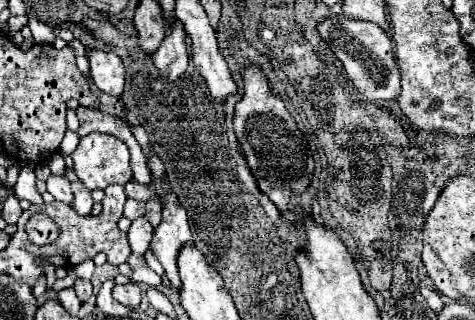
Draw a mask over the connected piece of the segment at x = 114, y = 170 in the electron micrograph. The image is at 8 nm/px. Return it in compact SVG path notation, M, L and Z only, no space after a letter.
M89 134L81 138L71 158L75 162L75 174L89 190L103 190L109 184L125 184L131 180L129 148L115 136Z

